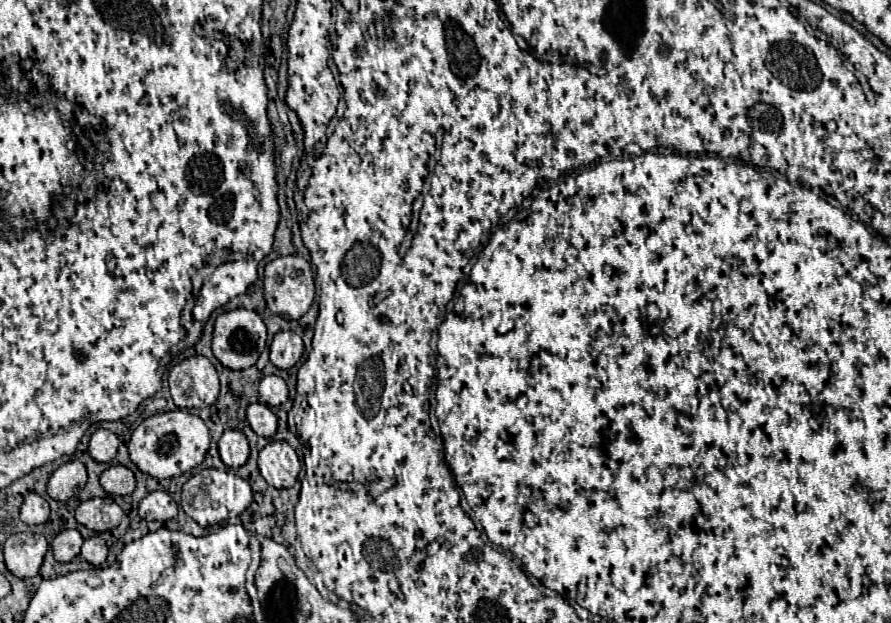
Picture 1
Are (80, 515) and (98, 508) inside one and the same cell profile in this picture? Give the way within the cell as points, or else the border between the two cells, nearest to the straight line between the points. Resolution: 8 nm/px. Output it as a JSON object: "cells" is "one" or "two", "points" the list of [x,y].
{"cells":"one","points":[[89,515]]}

